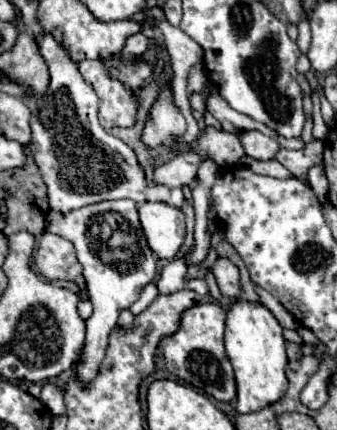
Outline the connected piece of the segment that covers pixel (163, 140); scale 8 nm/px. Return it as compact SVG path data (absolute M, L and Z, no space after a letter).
M165 88L161 92L159 100L151 108L149 122L145 124L145 130L143 130L143 142L149 148L171 146L171 144L175 144L177 136L181 136L185 132L185 128L187 128L187 124L185 124L181 112L177 110L177 106L173 104L171 88Z

